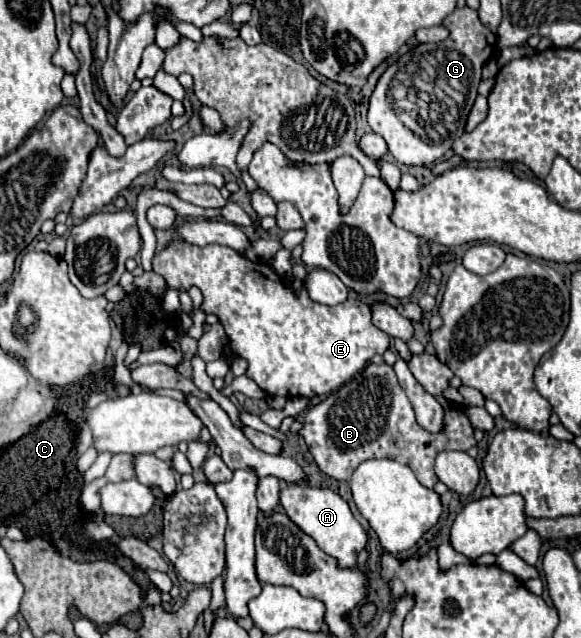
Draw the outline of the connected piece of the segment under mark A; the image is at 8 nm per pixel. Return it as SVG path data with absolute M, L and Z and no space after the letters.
M287 485L281 491L281 505L285 507L285 513L295 521L309 537L315 539L315 543L331 557L337 559L341 569L355 567L359 551L367 543L367 533L363 531L361 523L353 517L349 511L349 505L331 489L321 487L309 487L309 485Z

